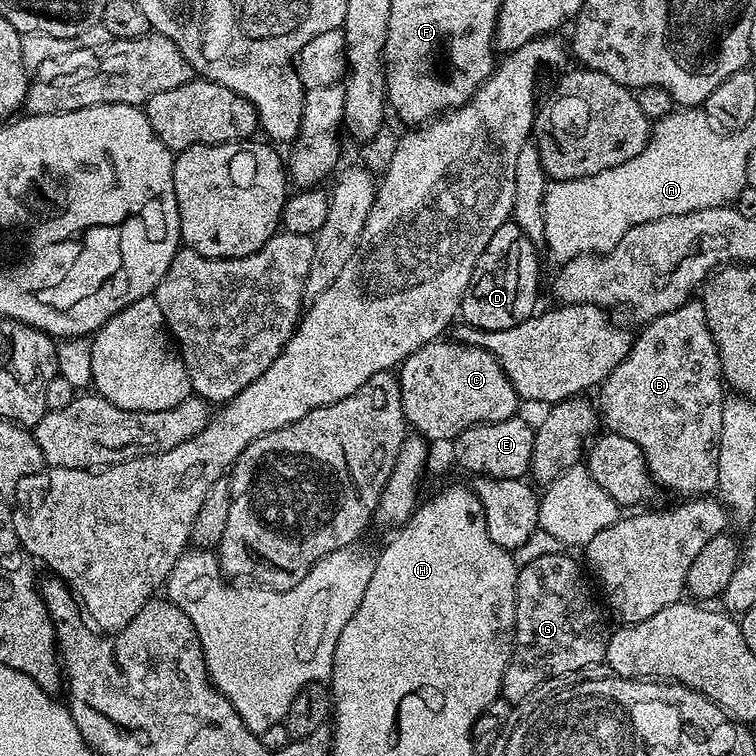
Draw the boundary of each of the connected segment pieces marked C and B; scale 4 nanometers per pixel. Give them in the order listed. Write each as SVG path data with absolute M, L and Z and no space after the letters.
M452 338L432 340L426 346L414 350L414 354L410 354L404 359L403 364L399 365L398 379L404 419L413 433L423 436L429 442L435 442L435 440L451 442L458 434L462 434L462 430L475 424L508 420L511 416L517 415L516 407L521 407L522 404L510 378L493 356L484 348L473 344L462 344Z
M693 298L687 304L678 306L678 310L670 310L661 316L655 316L652 320L643 325L644 328L639 333L635 333L632 341L632 348L626 354L626 358L621 362L612 373L604 379L603 384L599 385L600 400L598 399L598 416L602 421L603 427L610 432L616 432L622 438L630 438L648 463L648 473L652 475L653 480L661 489L669 488L672 492L677 492L680 498L704 498L709 494L716 492L716 483L718 482L718 446L722 438L722 406L726 399L726 385L724 375L720 369L720 359L714 338L708 329L706 322L706 310L699 299Z

